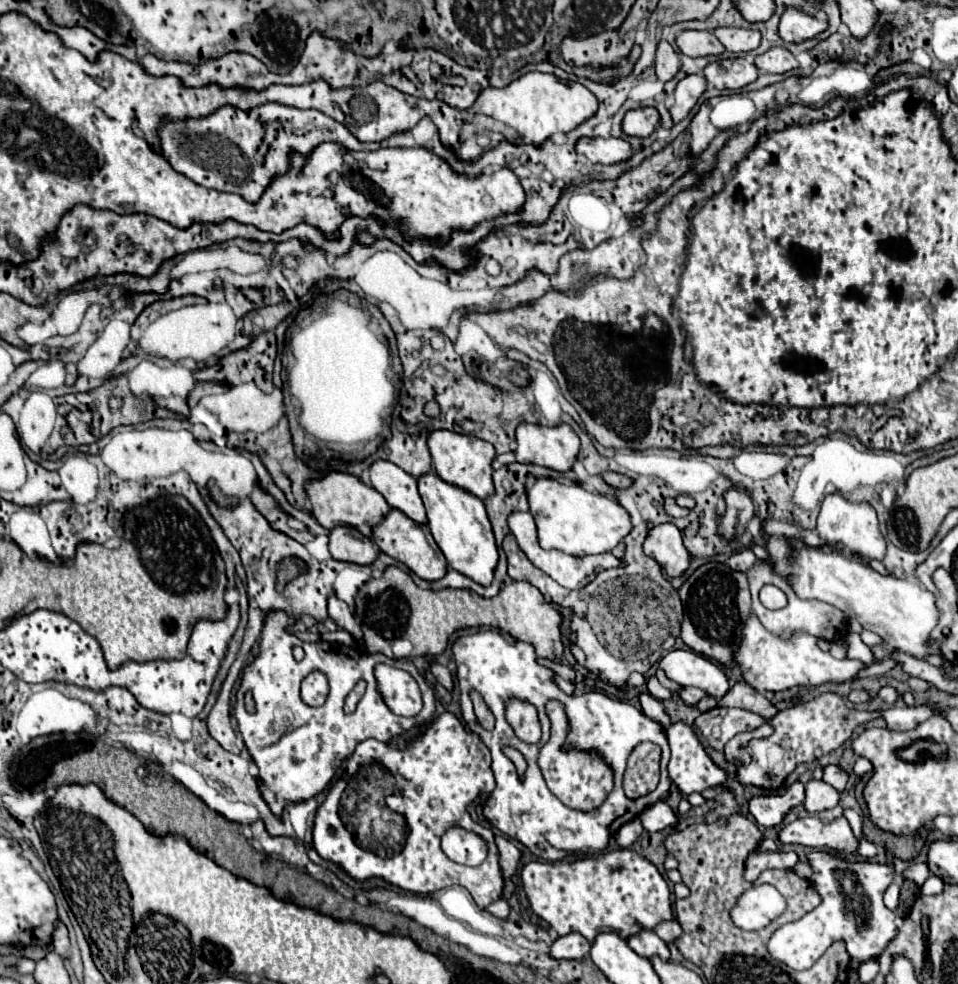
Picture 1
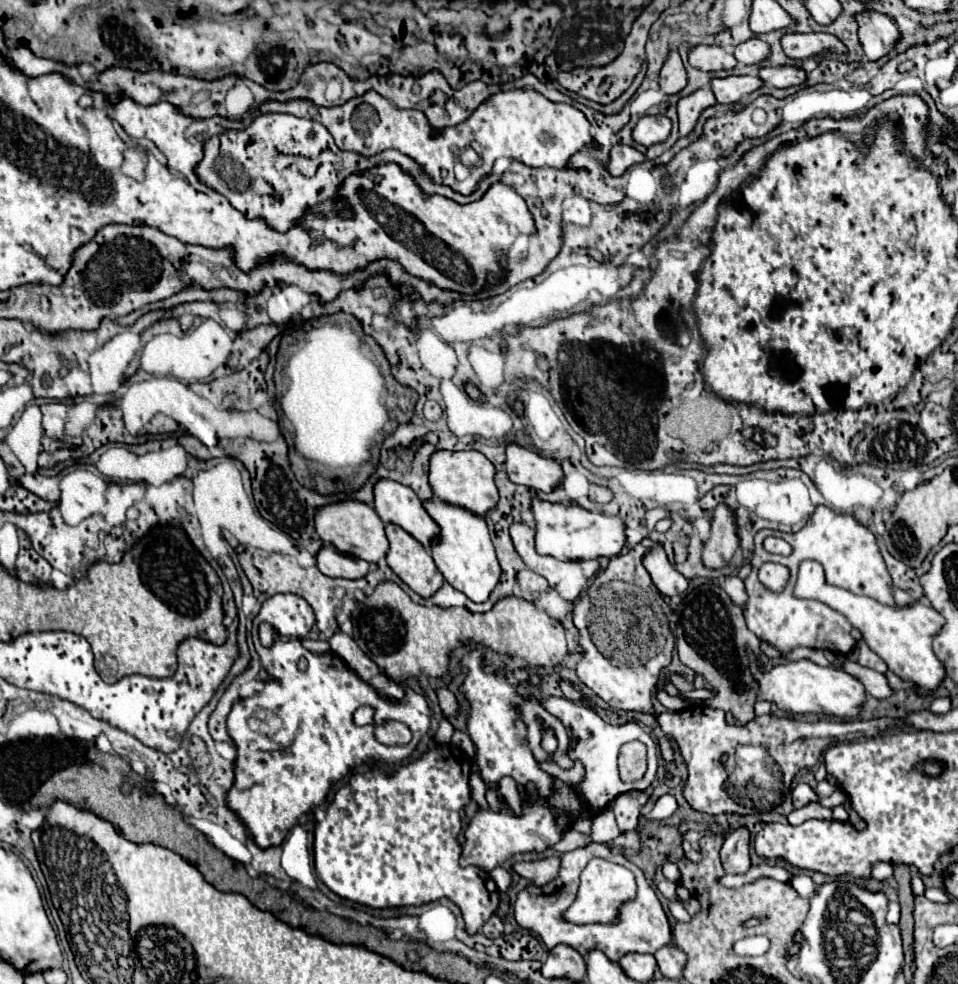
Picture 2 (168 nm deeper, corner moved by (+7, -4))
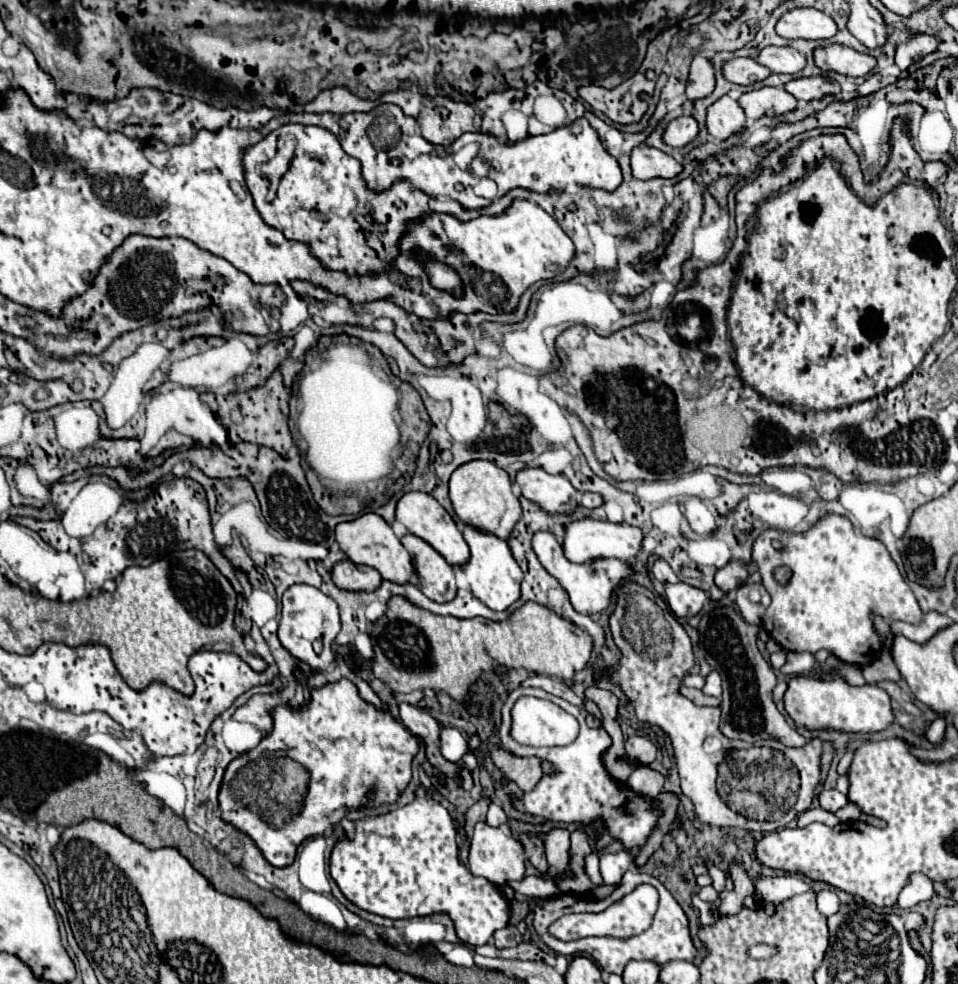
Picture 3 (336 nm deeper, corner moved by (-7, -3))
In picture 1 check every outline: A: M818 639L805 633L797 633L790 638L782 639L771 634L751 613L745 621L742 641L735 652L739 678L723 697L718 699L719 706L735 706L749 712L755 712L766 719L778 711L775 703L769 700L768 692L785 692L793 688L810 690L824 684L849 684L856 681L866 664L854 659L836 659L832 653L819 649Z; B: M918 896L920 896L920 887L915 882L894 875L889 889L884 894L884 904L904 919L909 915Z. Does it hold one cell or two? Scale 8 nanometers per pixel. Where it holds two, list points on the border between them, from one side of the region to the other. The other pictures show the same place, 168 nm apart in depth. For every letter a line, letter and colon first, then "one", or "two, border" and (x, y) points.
A: two, border (739, 677), (758, 691), (766, 694)
B: two, border (904, 879), (900, 885), (897, 912)

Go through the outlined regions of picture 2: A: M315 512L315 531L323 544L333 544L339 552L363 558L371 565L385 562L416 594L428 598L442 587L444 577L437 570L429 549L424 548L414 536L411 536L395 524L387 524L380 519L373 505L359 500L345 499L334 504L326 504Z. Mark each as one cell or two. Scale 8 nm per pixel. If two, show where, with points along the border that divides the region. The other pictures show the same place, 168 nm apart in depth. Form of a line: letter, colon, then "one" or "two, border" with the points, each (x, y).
A: two, border (385, 525), (384, 533), (388, 547), (383, 560)

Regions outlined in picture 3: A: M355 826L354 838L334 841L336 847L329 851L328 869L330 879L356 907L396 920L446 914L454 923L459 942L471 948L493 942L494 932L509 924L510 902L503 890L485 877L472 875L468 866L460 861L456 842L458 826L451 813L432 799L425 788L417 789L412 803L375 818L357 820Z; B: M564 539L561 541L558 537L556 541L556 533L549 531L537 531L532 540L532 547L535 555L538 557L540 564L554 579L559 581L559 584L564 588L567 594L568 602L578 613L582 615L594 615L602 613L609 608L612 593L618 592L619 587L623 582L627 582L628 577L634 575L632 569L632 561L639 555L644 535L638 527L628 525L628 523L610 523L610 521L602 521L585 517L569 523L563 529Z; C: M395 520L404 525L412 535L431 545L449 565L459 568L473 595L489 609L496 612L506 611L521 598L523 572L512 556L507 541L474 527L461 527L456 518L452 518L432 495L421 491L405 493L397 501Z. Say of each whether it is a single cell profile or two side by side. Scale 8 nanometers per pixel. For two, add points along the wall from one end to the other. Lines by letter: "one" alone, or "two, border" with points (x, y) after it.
A: one
B: two, border (561, 540), (563, 554), (574, 563), (591, 562), (598, 558), (608, 557), (631, 561)
C: two, border (462, 527), (460, 532), (468, 545), (469, 557), (458, 567)

